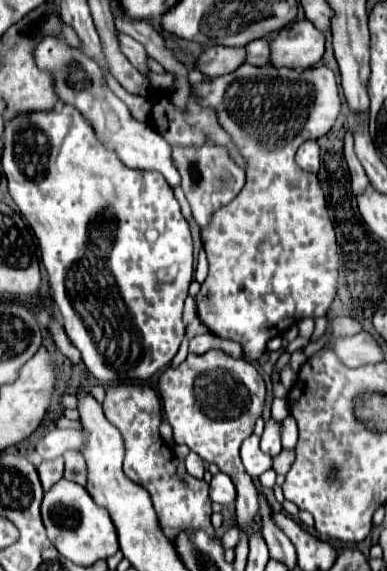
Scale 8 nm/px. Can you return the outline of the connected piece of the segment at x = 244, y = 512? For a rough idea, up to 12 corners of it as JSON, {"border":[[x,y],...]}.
{"border":[[224,350],[188,354],[158,380],[174,442],[238,490],[238,526],[260,532],[240,462],[266,382]]}

